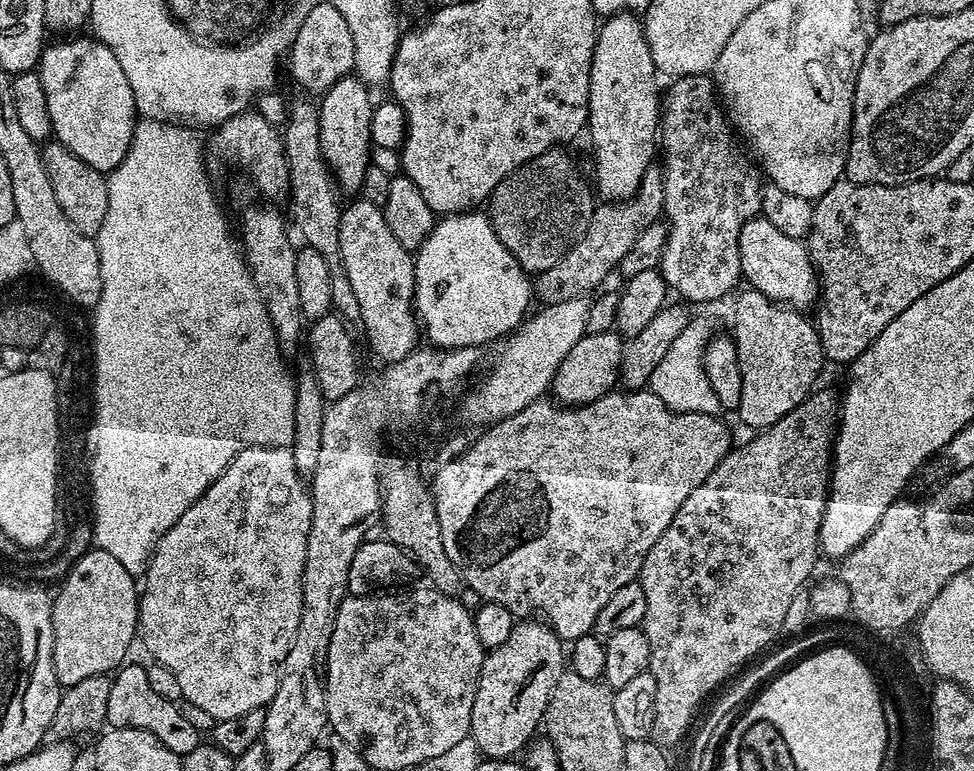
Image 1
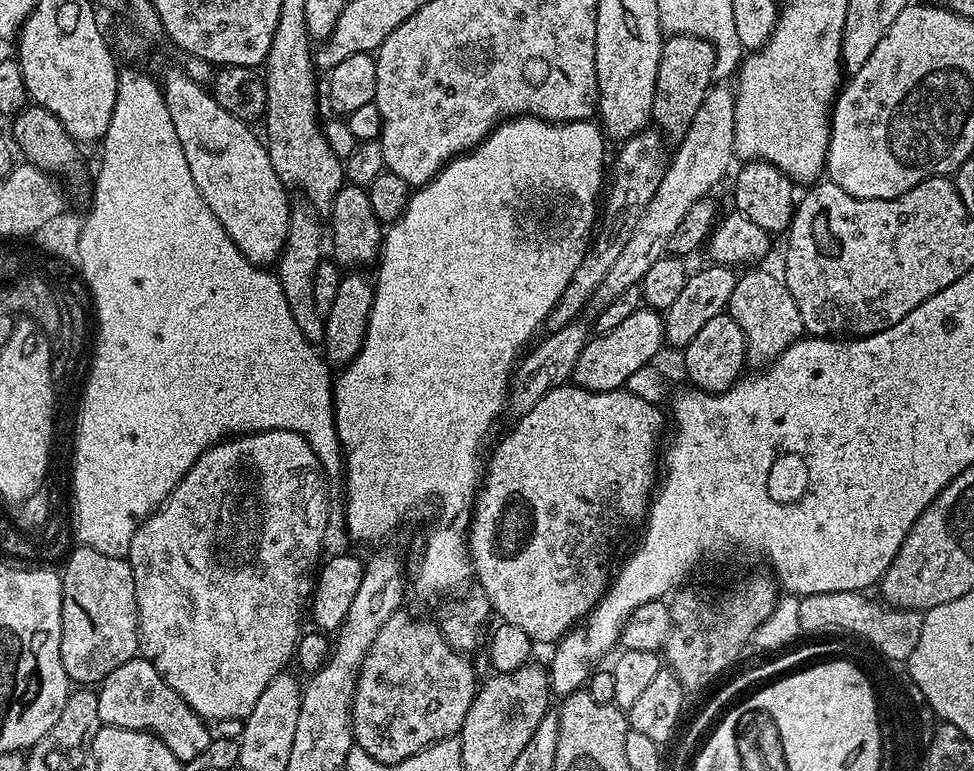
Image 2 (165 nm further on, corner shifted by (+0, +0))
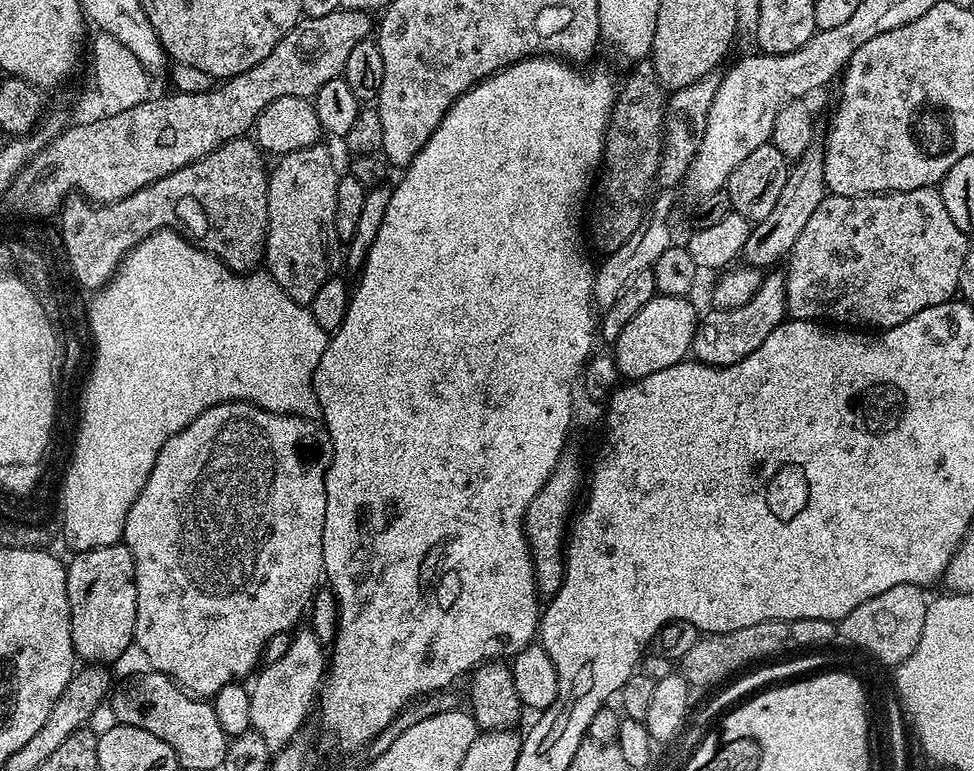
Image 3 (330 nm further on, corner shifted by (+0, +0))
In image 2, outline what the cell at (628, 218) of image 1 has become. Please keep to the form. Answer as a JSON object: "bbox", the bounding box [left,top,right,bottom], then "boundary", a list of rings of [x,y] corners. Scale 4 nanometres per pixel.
{"bbox":[651,35,715,142],"boundary":[[[669,35],[663,41],[654,86],[651,123],[659,129],[665,141],[679,142],[686,130],[690,130],[690,122],[694,122],[698,106],[702,106],[709,88],[713,87],[712,66],[715,57],[714,44],[701,37]]]}

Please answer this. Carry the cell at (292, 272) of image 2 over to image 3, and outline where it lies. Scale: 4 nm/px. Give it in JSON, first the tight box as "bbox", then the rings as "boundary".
{"bbox":[263,143,342,305],"boundary":[[[323,143],[315,144],[302,150],[294,150],[290,154],[279,157],[275,161],[268,177],[268,233],[264,239],[263,263],[268,264],[267,275],[294,302],[311,305],[314,294],[322,290],[327,280],[333,279],[342,268],[342,237],[336,225],[336,195],[340,176],[336,172],[336,164],[330,153],[324,149]]]}

